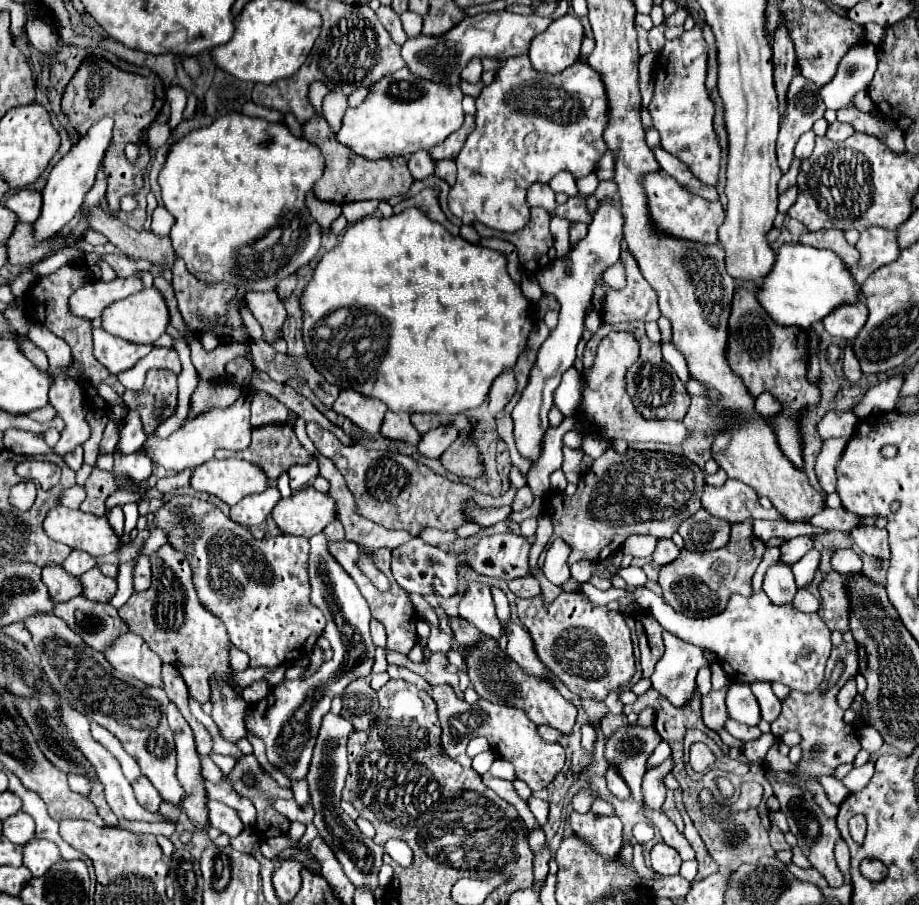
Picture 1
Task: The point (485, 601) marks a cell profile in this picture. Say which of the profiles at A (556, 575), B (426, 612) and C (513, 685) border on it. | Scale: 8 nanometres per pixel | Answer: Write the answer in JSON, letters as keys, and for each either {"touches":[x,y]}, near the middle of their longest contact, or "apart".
{"A":"apart","B":"apart","C":{"touches":[490,637]}}

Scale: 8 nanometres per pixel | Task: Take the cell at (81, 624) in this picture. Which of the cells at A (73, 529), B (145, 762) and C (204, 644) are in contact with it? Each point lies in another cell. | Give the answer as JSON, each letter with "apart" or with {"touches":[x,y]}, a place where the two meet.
{"A":"apart","B":{"touches":[77,633]},"C":{"touches":[123,620]}}

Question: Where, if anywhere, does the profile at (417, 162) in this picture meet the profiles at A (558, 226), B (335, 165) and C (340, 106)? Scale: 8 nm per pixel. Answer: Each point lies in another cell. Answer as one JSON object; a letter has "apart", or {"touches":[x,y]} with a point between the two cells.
{"A":"apart","B":{"touches":[409,169]},"C":"apart"}

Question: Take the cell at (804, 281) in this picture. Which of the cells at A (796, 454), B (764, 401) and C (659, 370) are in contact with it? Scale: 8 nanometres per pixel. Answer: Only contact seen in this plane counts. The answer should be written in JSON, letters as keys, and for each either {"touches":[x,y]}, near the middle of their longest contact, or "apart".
{"A":{"touches":[770,315]},"B":"apart","C":"apart"}

